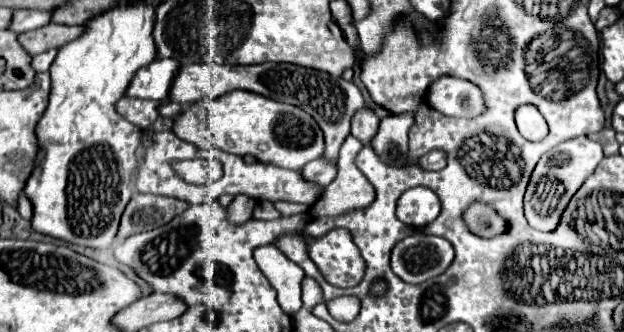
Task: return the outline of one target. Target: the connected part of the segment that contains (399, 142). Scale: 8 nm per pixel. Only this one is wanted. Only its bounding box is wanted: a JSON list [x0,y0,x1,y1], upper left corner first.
[371,114,413,166]

